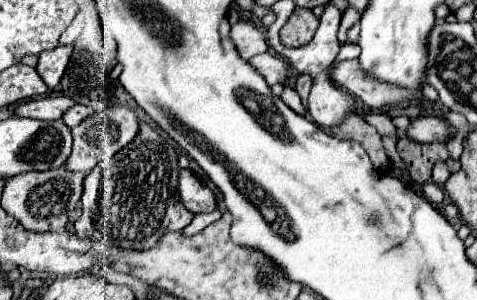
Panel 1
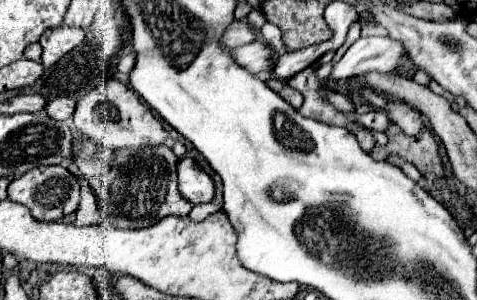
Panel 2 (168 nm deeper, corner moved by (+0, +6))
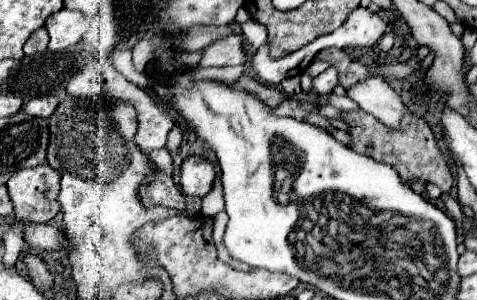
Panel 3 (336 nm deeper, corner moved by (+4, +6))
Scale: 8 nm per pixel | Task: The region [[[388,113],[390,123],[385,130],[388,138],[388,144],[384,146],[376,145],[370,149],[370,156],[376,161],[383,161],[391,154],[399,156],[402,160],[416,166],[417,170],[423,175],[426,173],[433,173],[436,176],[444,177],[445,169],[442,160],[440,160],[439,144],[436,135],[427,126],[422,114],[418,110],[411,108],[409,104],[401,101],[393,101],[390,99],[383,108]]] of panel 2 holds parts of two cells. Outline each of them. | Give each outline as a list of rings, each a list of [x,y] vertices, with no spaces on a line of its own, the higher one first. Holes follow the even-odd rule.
[[[390,99],[383,109],[388,113],[390,123],[395,124],[397,129],[408,136],[416,135],[427,125],[422,114],[405,102]]]
[[[389,123],[385,133],[388,144],[376,145],[370,149],[369,154],[374,160],[383,161],[394,154],[416,166],[423,175],[433,173],[444,177],[445,166],[438,154],[438,139],[429,126],[426,125],[414,136],[408,136],[402,130],[397,129],[395,124]]]

